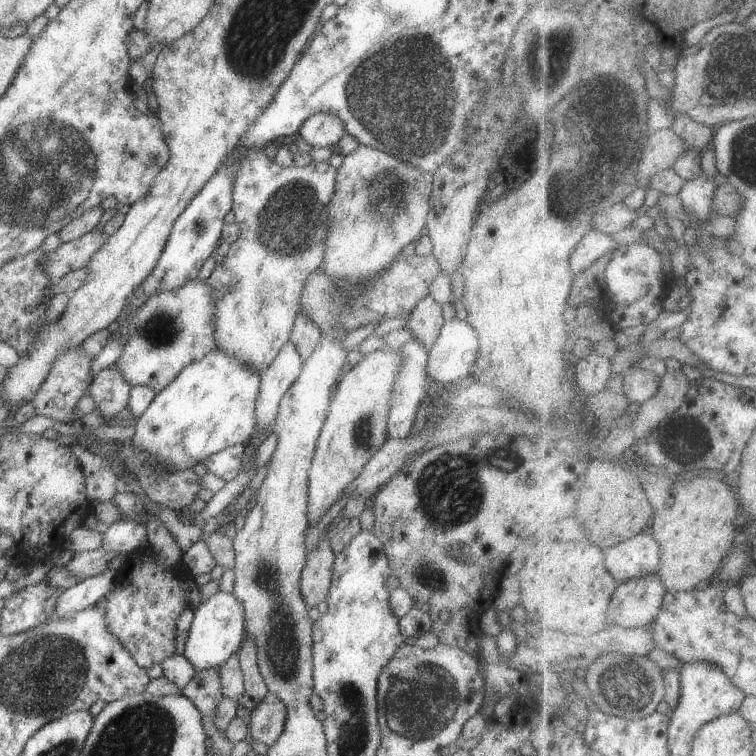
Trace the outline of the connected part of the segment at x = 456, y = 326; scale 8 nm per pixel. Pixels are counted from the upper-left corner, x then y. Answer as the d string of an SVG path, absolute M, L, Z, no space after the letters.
M455 318L445 322L429 350L427 376L442 386L451 386L476 374L478 351L479 338L468 321Z

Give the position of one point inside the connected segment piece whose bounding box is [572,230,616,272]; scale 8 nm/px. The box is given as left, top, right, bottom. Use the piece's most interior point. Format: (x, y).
(597, 244)

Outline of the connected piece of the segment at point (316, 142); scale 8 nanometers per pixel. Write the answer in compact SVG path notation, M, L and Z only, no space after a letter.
M326 113L313 114L299 128L298 137L306 140L312 147L337 147L339 140L346 134L344 123Z

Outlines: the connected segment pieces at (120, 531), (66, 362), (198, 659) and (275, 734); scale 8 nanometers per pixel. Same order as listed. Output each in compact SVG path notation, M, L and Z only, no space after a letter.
M120 519L114 529L104 533L101 547L115 548L118 553L131 556L133 552L145 550L148 547L148 530L144 523Z
M81 346L60 355L53 362L44 384L41 384L40 390L32 397L31 403L36 408L36 415L52 418L62 429L65 425L75 422L78 417L75 415L76 403L80 398L88 394L91 385L91 380L88 377L90 376L92 361L93 358L85 353Z
M218 591L193 610L193 622L183 655L197 671L219 667L236 655L246 638L243 604L234 593Z
M269 692L251 712L250 723L247 724L249 738L272 746L284 730L286 717L285 704Z

